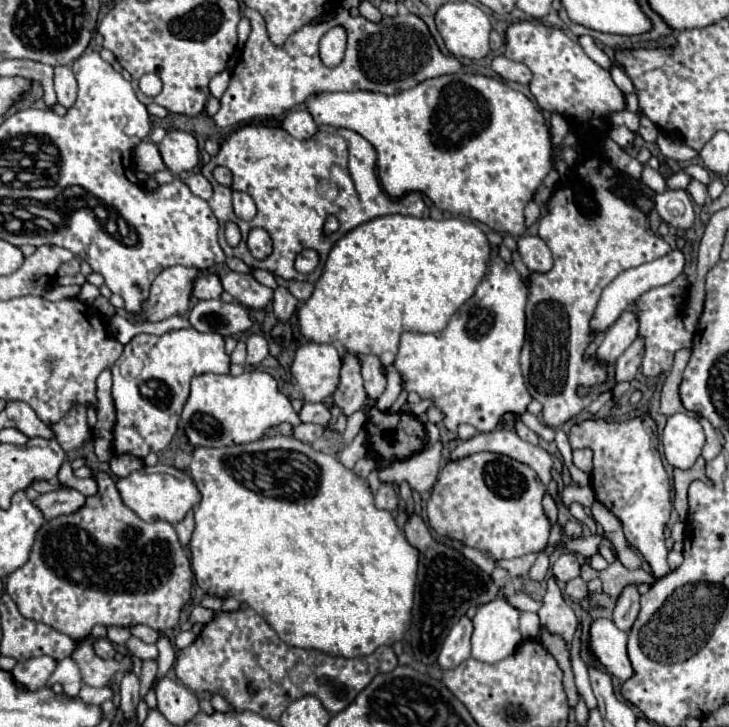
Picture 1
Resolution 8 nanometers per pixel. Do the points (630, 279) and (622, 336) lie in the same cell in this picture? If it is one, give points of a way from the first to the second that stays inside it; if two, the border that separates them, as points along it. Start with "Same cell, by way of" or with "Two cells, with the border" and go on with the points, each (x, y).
Two cells, with the border (605, 332), (617, 322), (623, 312), (630, 309)

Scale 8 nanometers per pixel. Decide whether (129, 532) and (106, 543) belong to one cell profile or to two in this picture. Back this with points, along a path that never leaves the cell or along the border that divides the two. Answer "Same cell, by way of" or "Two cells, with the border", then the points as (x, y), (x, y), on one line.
Same cell, by way of (120, 543)

